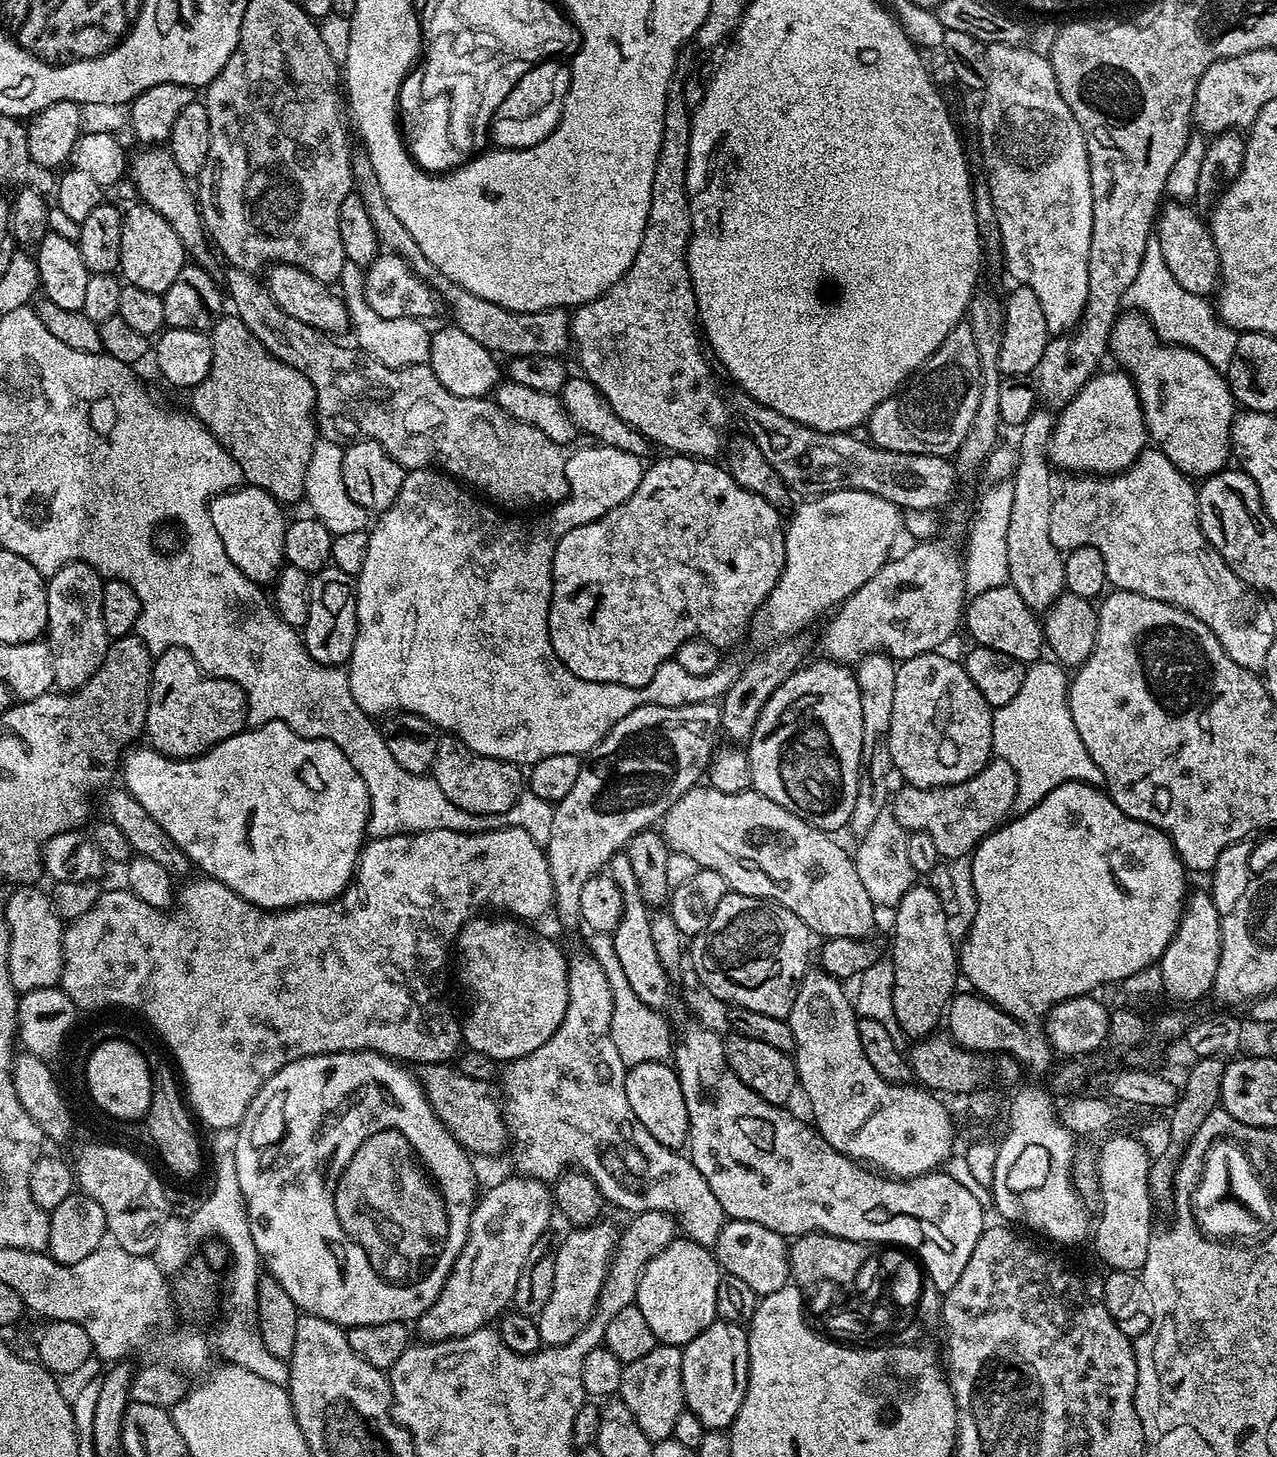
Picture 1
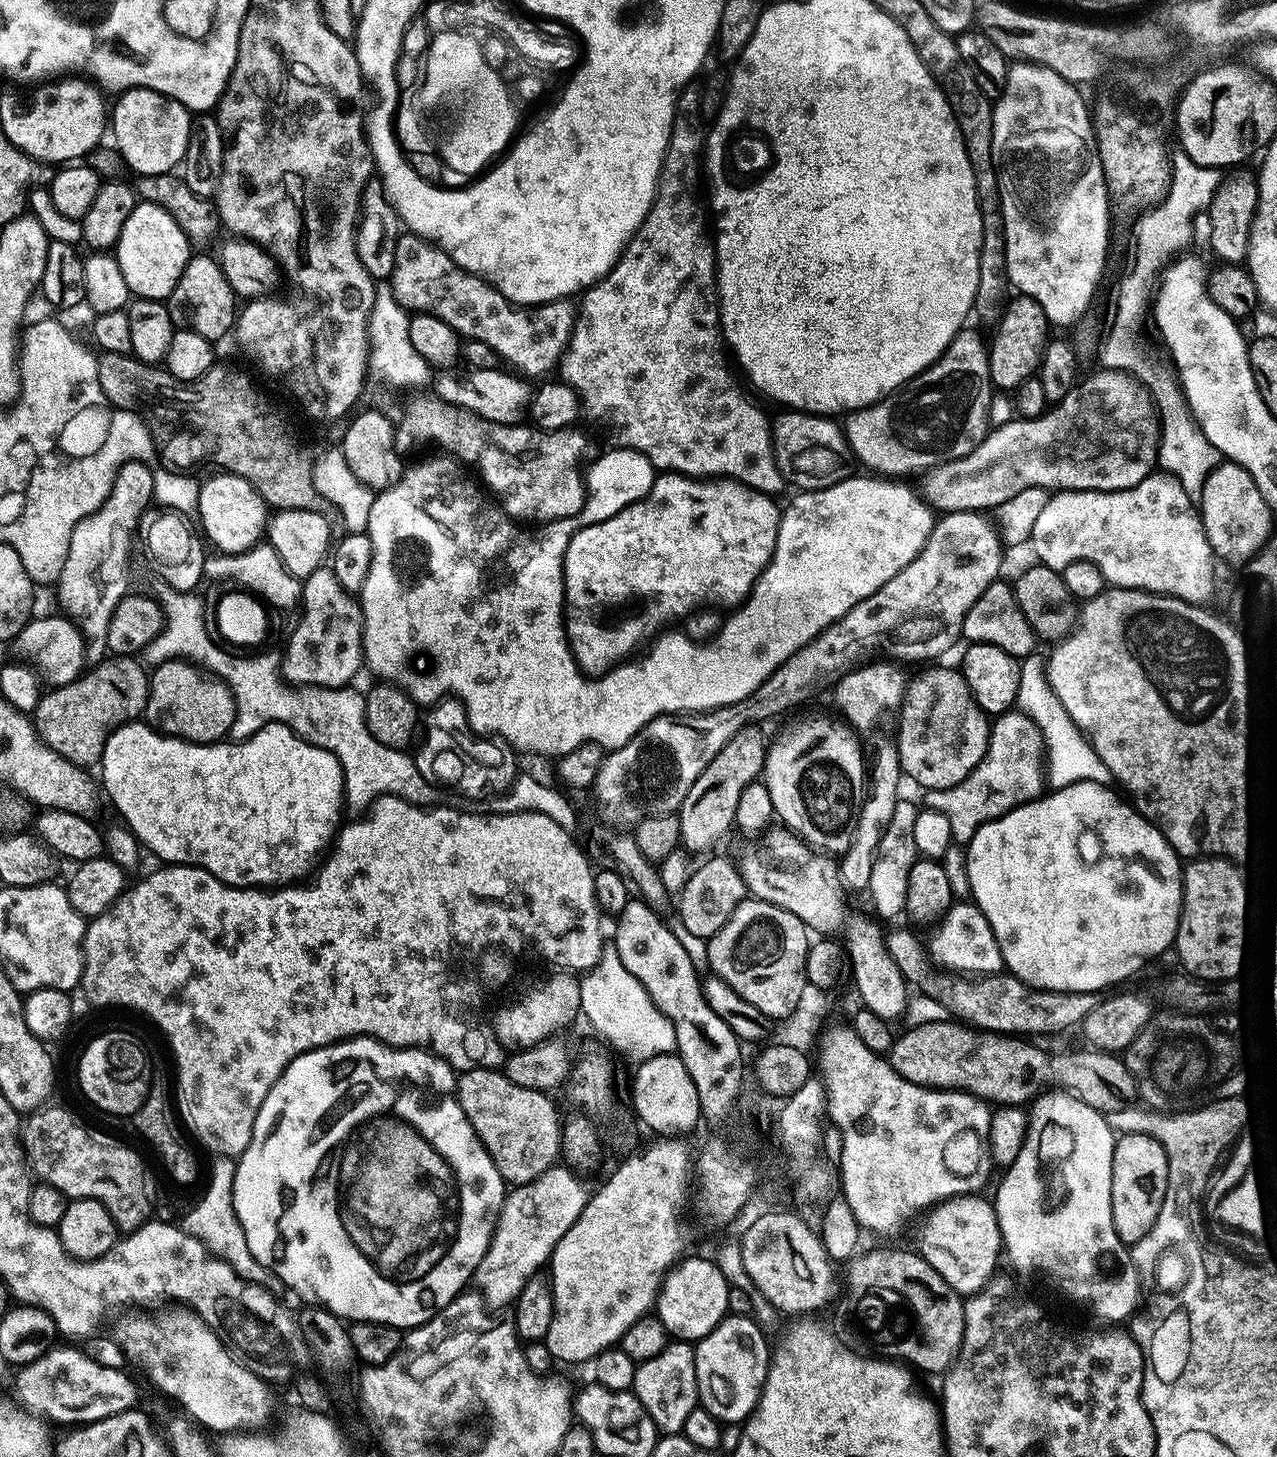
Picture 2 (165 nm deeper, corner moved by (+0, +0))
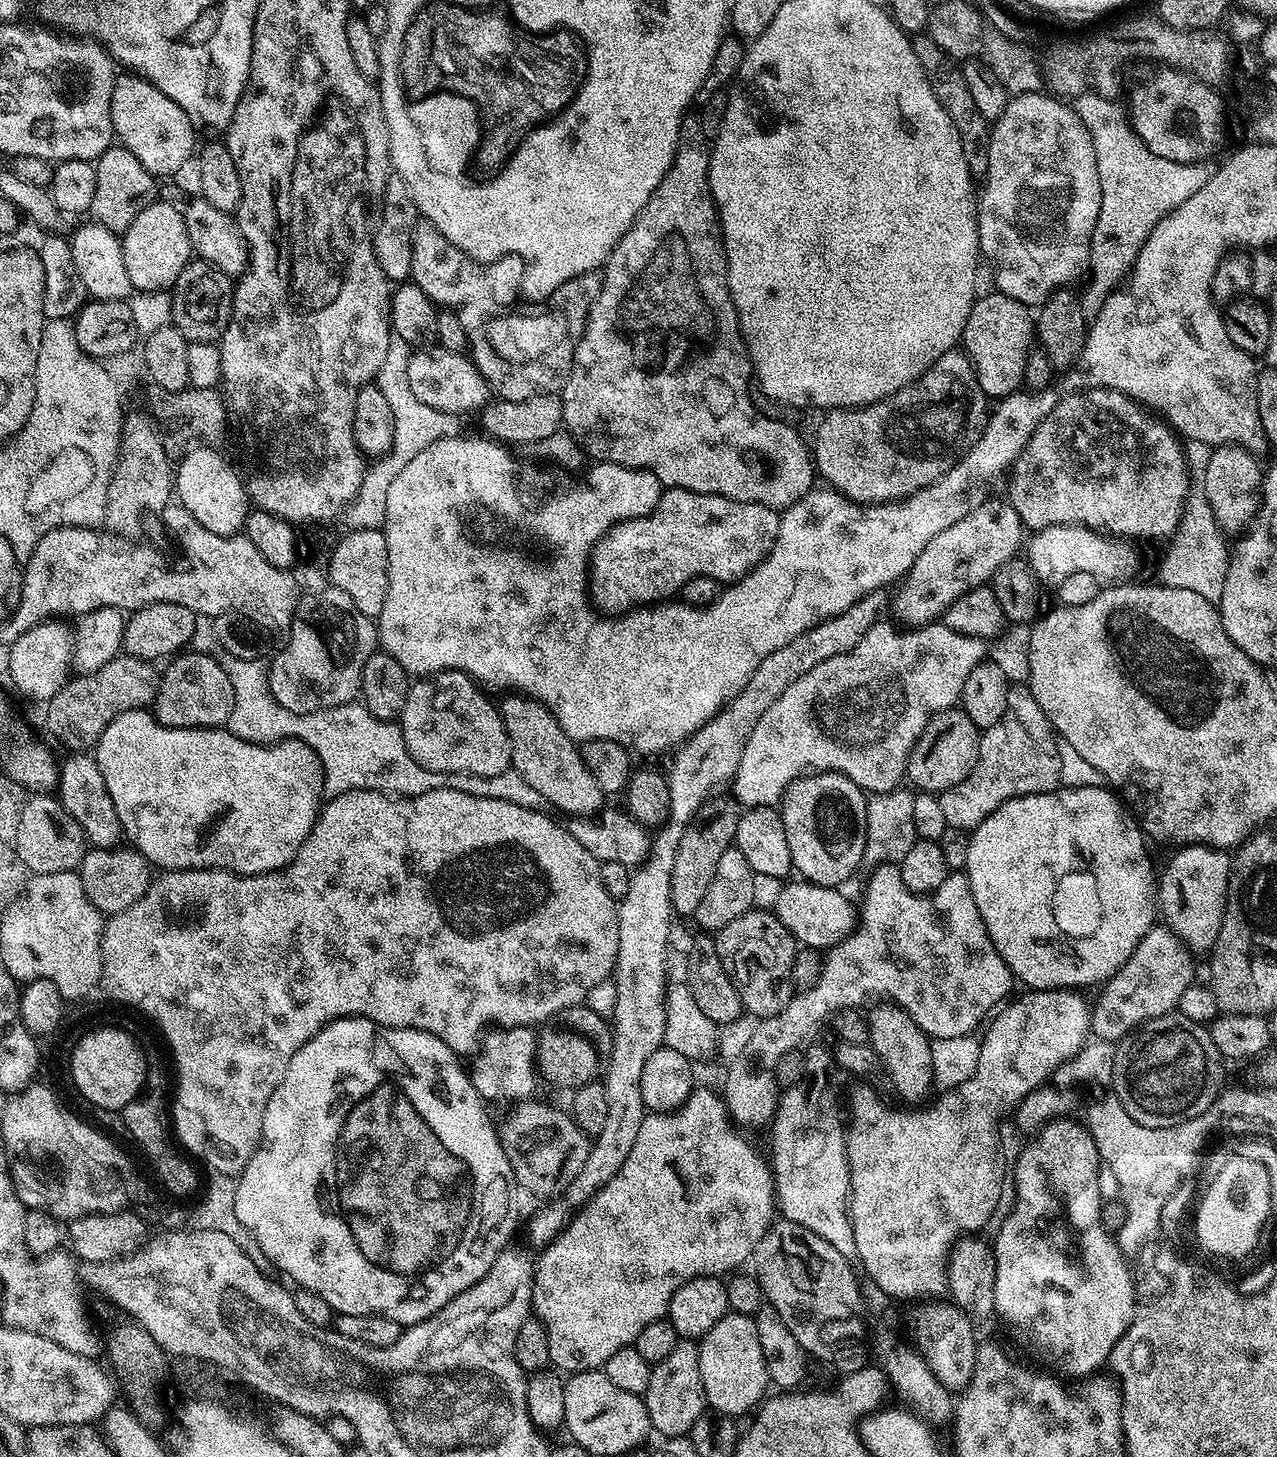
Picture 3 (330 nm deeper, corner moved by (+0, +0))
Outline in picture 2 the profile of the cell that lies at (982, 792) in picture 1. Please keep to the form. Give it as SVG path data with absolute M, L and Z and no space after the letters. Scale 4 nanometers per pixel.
M1009 710L991 721L988 749L976 769L954 786L925 791L923 803L950 822L953 841L964 846L986 822L1037 799L1045 784L1040 732L1022 712Z

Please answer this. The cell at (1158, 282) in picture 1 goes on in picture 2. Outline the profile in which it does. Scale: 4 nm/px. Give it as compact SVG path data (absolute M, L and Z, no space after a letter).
M1183 150L1171 153L1170 172L1176 176L1176 184L1168 181L1168 191L1172 193L1172 196L1169 194L1164 196L1168 204L1161 200L1164 208L1157 204L1160 212L1150 208L1148 210L1152 216L1145 212L1135 221L1135 224L1137 223L1136 257L1132 260L1132 269L1120 280L1120 289L1116 292L1116 313L1112 316L1112 329L1109 330L1105 340L1103 337L1098 357L1100 356L1101 369L1129 372L1152 395L1162 425L1159 467L1168 475L1174 476L1188 496L1198 498L1202 494L1206 478L1222 462L1220 451L1202 434L1199 424L1188 408L1187 400L1178 398L1175 387L1168 388L1169 361L1150 348L1147 340L1142 338L1142 334L1144 319L1147 316L1149 319L1150 316L1154 289L1170 261L1179 257L1185 251L1183 248L1191 242L1192 219L1199 212L1201 215L1205 211L1209 201L1212 200L1212 193L1221 182L1222 172L1218 168L1198 166L1198 162L1191 160Z

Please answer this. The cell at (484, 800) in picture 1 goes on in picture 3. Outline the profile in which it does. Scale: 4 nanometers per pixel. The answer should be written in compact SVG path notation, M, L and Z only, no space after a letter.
M445 670L443 672L435 673L431 678L416 678L411 681L408 697L404 703L403 710L401 710L398 717L398 723L402 730L402 734L404 735L406 746L410 750L410 754L422 767L428 770L434 770L435 772L457 772L458 774L478 774L479 776L502 774L512 768L512 743L506 734L504 719L500 717L499 707L497 707L495 703L491 704L491 702L488 701L487 694L483 691L487 692L479 683L477 683L477 681L473 680L467 672Z

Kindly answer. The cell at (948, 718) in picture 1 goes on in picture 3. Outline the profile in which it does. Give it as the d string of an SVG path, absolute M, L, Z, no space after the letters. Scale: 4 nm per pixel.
M959 707L947 712L938 712L929 720L922 734L916 739L916 745L908 755L907 779L913 780L922 792L942 793L958 786L970 774L978 758L981 729L970 722L970 718Z

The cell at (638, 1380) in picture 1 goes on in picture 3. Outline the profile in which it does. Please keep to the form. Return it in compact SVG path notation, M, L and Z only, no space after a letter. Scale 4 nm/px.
M680 1339L674 1346L673 1352L667 1358L662 1358L662 1362L652 1365L650 1374L650 1386L643 1394L643 1402L648 1411L648 1417L655 1431L661 1432L664 1438L684 1438L688 1431L698 1422L698 1418L706 1411L706 1401L704 1399L704 1387L702 1386L702 1370L700 1369L700 1345L697 1341Z

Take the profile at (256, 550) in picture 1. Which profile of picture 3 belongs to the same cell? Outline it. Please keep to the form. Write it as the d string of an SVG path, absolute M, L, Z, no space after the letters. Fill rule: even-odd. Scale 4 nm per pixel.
M196 446L185 451L179 457L174 468L174 496L178 503L206 530L214 530L214 534L235 536L244 527L244 519L250 511L250 501L245 481L228 465L228 460L212 446ZM204 447L204 448L200 448ZM193 451L193 452L192 452ZM180 463L180 465L178 464Z

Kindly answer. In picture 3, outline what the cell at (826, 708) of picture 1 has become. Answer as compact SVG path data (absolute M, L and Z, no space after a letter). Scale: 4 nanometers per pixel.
M841 772L809 774L788 785L782 801L786 842L790 842L793 869L805 881L818 882L822 887L839 889L840 880L848 880L864 864L866 850L866 806L868 796L863 788L850 782Z

